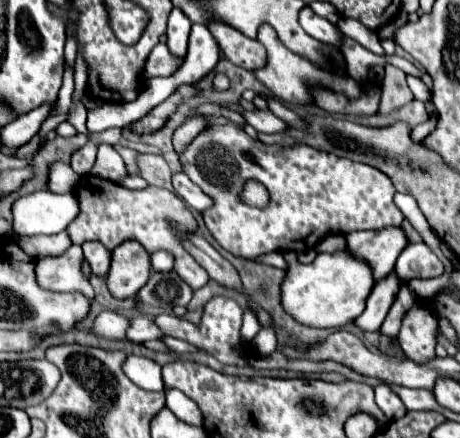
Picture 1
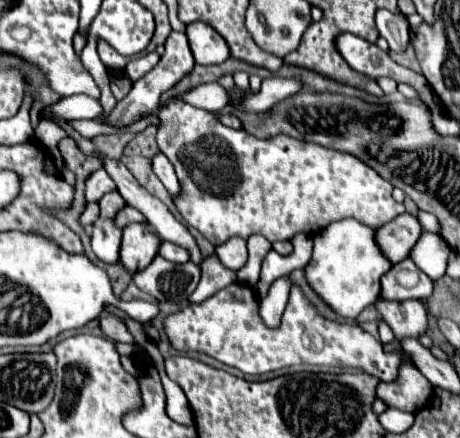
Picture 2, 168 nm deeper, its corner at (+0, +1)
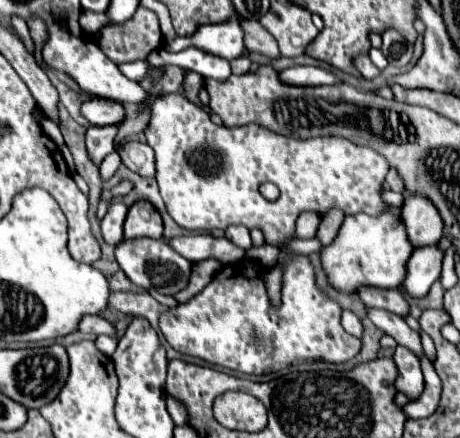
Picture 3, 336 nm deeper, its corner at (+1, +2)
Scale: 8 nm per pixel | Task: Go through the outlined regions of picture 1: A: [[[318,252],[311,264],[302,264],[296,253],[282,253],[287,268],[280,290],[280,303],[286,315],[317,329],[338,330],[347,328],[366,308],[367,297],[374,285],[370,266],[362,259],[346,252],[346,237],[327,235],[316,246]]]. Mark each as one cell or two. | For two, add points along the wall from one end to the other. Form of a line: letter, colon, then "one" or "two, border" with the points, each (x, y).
A: two, border (345, 249), (331, 252), (318, 253)

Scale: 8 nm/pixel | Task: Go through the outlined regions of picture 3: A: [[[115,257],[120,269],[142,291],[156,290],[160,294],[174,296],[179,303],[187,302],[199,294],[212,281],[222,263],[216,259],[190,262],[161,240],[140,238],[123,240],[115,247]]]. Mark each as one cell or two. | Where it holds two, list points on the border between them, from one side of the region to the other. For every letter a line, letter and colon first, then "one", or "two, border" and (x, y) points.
A: two, border (193, 263), (188, 283), (182, 290), (173, 295)

